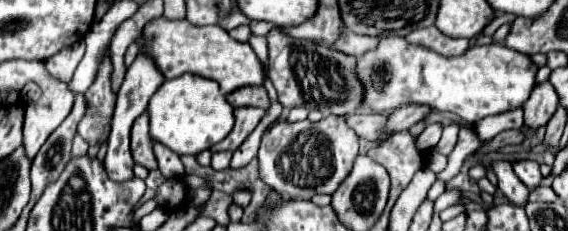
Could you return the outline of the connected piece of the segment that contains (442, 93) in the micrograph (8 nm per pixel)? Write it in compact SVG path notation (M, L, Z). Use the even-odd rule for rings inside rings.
M386 37L374 51L358 59L358 77L366 89L364 107L392 111L406 103L422 103L436 111L450 111L464 123L522 107L536 87L536 73L538 65L530 55L498 43L474 45L460 57L442 57L422 45L410 45L402 37Z

